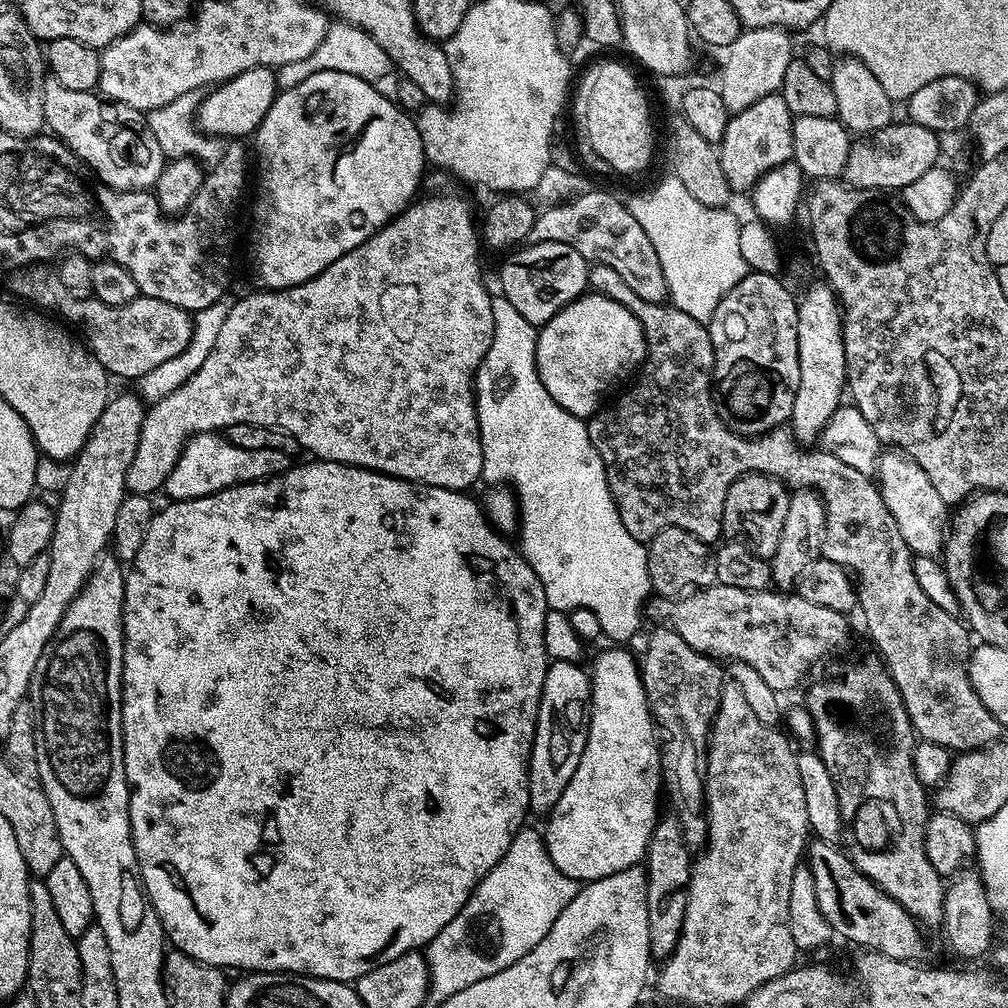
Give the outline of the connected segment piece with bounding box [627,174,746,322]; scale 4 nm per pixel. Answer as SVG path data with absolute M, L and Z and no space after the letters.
M665 176L657 188L650 189L645 196L629 199L627 206L630 214L634 214L638 226L646 230L646 238L650 238L654 244L658 262L662 262L662 274L666 274L671 307L690 314L690 318L707 322L711 320L720 299L746 275L746 265L739 252L739 230L742 224L740 220L736 221L734 213L728 212L727 207L702 206L702 202L690 195L676 176Z

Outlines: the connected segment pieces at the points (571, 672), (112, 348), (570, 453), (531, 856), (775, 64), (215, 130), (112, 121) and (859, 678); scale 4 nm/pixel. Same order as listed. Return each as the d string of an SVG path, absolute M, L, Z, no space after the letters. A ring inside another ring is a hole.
M552 660L546 670L532 759L528 761L528 806L533 813L552 811L558 798L562 798L562 790L566 790L566 782L574 778L586 746L592 713L592 682L589 673L585 669L583 672L580 666L577 661Z
M44 262L17 267L20 269L8 280L13 294L29 300L24 302L40 310L56 308L60 304L61 314L84 335L83 343L93 358L105 368L109 377L125 376L135 381L150 370L162 366L162 362L182 354L182 350L186 350L192 341L193 317L186 310L170 302L141 295L135 296L123 306L106 306L106 302L91 294L68 296L67 286L56 277L55 270L48 267L52 266Z
M502 294L492 296L492 313L496 319L492 345L487 354L484 355L480 369L476 371L474 377L476 417L480 423L480 445L484 451L483 479L485 481L488 479L487 483L492 486L500 486L507 482L514 489L515 495L518 497L518 537L520 536L518 547L523 552L528 565L534 570L534 574L538 574L538 578L544 587L549 609L564 613L572 612L576 608L594 610L594 614L598 614L601 633L605 637L609 636L612 639L609 641L615 642L617 645L627 645L629 643L627 640L640 628L640 612L642 616L642 609L652 592L652 583L648 573L648 549L641 541L630 535L626 526L622 526L622 518L618 514L612 491L608 485L604 463L598 454L598 450L592 445L588 437L587 423L581 417L562 410L562 406L558 406L558 402L554 402L554 398L550 398L550 394L542 386L540 375L536 373L537 329L530 322L526 322L526 318L522 318L522 314L518 314L518 310L514 310L514 306L510 306L510 302Z
M531 826L521 828L519 832L514 834L506 854L502 854L500 861L480 879L478 886L470 894L470 898L464 903L458 915L426 945L426 955L428 958L427 1003L429 1005L432 1004L432 1006L439 1006L442 1002L446 1002L446 998L450 998L450 994L458 994L458 990L466 990L466 986L471 986L473 982L479 982L481 978L490 978L490 974L498 974L498 970L506 970L506 966L514 966L514 962L518 962L518 958L530 954L530 950L534 950L534 946L538 946L538 942L542 942L542 938L546 938L546 934L550 934L550 926L554 926L558 914L562 914L562 910L566 910L566 906L570 906L570 902L574 902L576 894L577 889L574 887L573 881L568 880L566 874L562 874L562 870L558 870L558 866L554 866L554 862L550 862L550 854L544 845L543 835L537 829L535 832Z
M749 28L741 31L740 36L723 49L724 65L720 68L718 87L728 113L741 112L746 106L754 106L758 98L779 93L786 66L794 59L792 40L788 36L791 35L782 28Z
M251 68L234 79L225 80L223 84L213 87L208 94L205 100L199 101L194 117L200 131L215 138L251 137L264 121L264 115L268 113L272 103L276 101L276 72L270 68Z
M45 79L42 90L42 110L47 131L64 145L69 153L73 152L105 188L114 188L117 192L143 192L151 189L162 174L166 157L158 138L154 138L152 127L148 124L145 113L118 101L105 99L96 92L86 90L66 90L62 82Z
M871 655L862 657L845 672L838 673L836 680L814 681L803 703L812 716L815 747L838 790L842 832L852 843L847 845L846 851L854 866L912 915L917 924L925 929L939 929L944 923L946 884L926 858L924 831L930 815L930 796L924 785L918 782L918 774L914 774L912 723L898 694L898 686L884 667L883 659L879 655Z

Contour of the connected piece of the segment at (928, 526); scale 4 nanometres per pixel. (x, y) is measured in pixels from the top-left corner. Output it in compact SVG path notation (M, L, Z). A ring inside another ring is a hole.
M899 451L886 452L878 460L878 487L890 514L894 514L894 522L898 522L898 530L902 530L902 538L906 538L906 546L916 556L939 557L950 524L949 505L945 504L938 490L934 490L934 482L926 478L922 466L905 458Z

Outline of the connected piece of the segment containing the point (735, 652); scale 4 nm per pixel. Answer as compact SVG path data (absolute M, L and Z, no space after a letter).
M715 583L708 588L689 591L679 598L649 599L646 612L657 620L657 625L674 629L687 644L694 646L694 650L724 662L737 660L746 662L746 666L754 666L766 686L770 686L778 694L785 694L791 688L798 687L811 664L826 659L848 640L849 617L845 613L830 610L826 606L814 606L814 602L806 602L806 598L798 594L785 594L780 590L755 592Z

